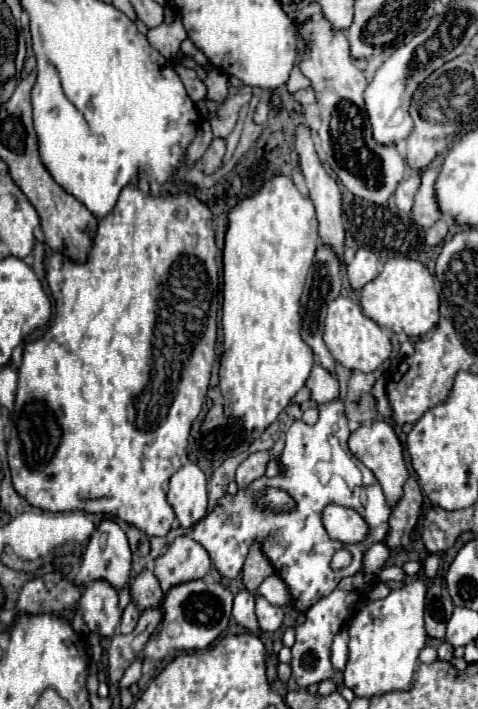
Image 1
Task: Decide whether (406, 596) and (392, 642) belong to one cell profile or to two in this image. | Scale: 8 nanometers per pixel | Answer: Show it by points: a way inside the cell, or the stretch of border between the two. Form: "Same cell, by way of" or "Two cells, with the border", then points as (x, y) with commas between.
Same cell, by way of (406, 620)

